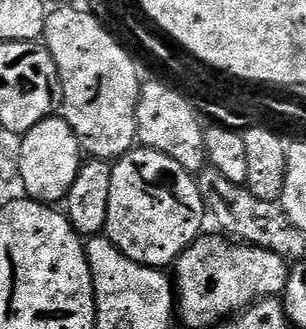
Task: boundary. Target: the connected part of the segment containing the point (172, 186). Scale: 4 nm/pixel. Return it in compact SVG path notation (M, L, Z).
M136 146L114 161L109 186L109 214L105 235L107 239L113 241L117 250L121 250L121 254L125 254L125 258L150 268L166 269L174 265L194 240L199 239L206 220L209 220L209 213L199 189L198 179L187 172L185 166L181 166L181 162L173 162L169 154Z

